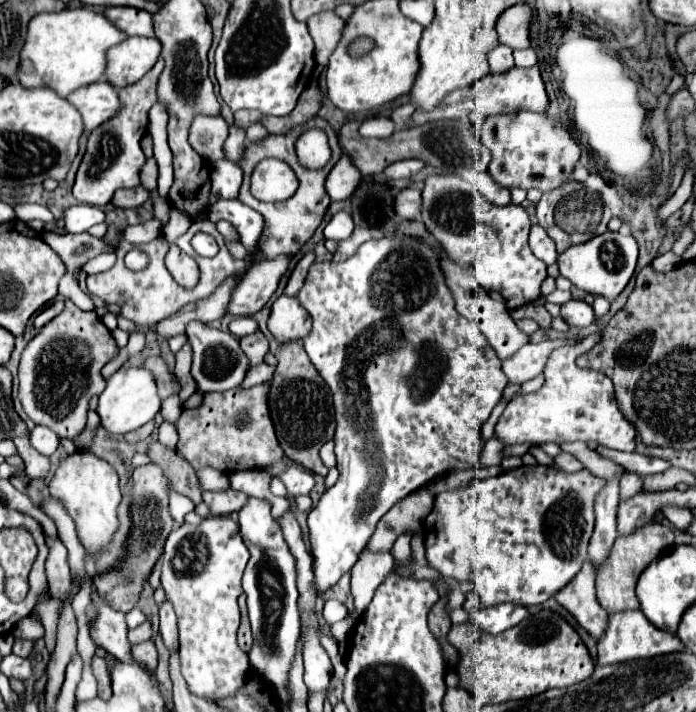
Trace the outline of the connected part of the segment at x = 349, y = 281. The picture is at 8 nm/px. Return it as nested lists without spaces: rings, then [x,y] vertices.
[[[390,235],[390,237],[378,239],[378,241],[372,239],[372,241],[362,243],[358,247],[358,251],[352,257],[348,257],[346,261],[314,263],[308,271],[304,287],[298,293],[298,301],[312,315],[312,331],[302,339],[302,345],[304,345],[310,361],[314,363],[318,373],[322,375],[322,379],[334,391],[334,411],[336,411],[336,423],[338,423],[334,443],[336,443],[336,457],[338,457],[336,467],[340,471],[340,477],[338,477],[336,485],[330,487],[320,497],[318,505],[308,513],[310,543],[312,543],[312,557],[314,557],[314,587],[320,593],[320,591],[326,591],[328,587],[332,587],[334,583],[338,583],[338,579],[352,569],[352,565],[358,561],[358,555],[366,549],[380,517],[388,509],[392,509],[398,501],[402,501],[412,491],[428,485],[432,479],[436,479],[442,473],[448,473],[452,469],[478,467],[478,459],[480,459],[480,453],[484,447],[484,441],[480,437],[480,429],[482,429],[484,421],[490,417],[492,409],[502,399],[502,389],[508,385],[508,381],[502,375],[500,367],[494,367],[494,365],[486,367],[486,363],[490,361],[488,343],[484,343],[484,341],[454,341],[454,331],[450,331],[450,327],[454,327],[454,317],[458,317],[458,313],[454,309],[454,297],[452,297],[452,291],[446,283],[446,273],[440,267],[438,249],[428,245],[420,237]]]

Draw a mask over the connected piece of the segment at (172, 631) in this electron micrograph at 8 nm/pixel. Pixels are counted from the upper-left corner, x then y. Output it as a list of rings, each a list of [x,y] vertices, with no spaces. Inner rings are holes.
[[[164,599],[164,603],[160,605],[160,635],[162,635],[162,639],[164,639],[168,649],[176,649],[178,647],[176,613],[174,613],[174,607],[170,605],[168,599]]]

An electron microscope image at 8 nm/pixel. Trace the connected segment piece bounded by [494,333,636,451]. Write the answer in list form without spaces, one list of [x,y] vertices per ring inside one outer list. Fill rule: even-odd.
[[[592,333],[574,347],[560,347],[552,351],[544,367],[544,385],[538,391],[520,395],[506,405],[494,427],[494,437],[504,445],[528,443],[540,447],[544,443],[562,445],[570,441],[596,441],[598,445],[610,449],[634,451],[636,431],[630,427],[630,423],[626,423],[616,405],[612,381],[602,373],[586,371],[576,365],[576,359],[588,353],[590,347],[596,347],[600,341],[602,333]]]

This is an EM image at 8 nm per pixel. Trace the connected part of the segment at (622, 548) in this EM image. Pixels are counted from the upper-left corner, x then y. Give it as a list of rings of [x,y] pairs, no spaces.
[[[648,523],[644,527],[640,527],[638,531],[630,533],[630,535],[620,535],[610,551],[608,561],[602,565],[602,569],[596,575],[596,597],[598,603],[608,611],[608,613],[616,613],[616,611],[628,611],[628,609],[638,609],[638,597],[636,597],[636,585],[638,585],[638,577],[642,575],[642,571],[660,557],[660,553],[664,551],[666,545],[674,545],[674,533],[672,529],[660,525],[660,523]]]

